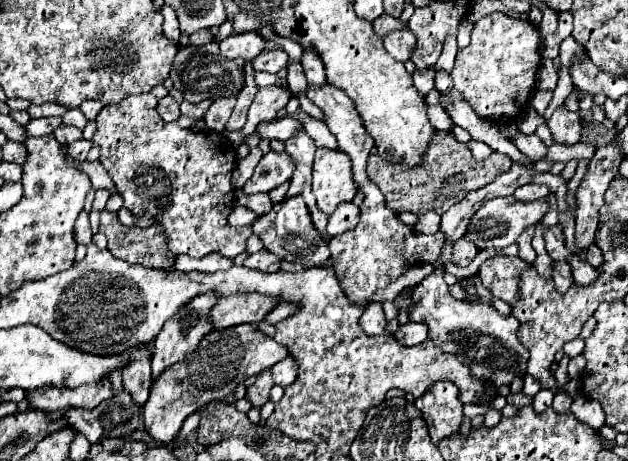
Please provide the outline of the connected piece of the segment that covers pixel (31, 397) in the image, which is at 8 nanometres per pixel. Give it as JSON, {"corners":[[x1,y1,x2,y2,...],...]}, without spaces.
{"corners":[[110,376,100,378,94,384,80,386,80,388,54,388,54,386,44,386,40,390,26,390,26,400,30,408,38,410,70,410,70,408,86,408,92,410,100,402,110,400,114,396]]}

